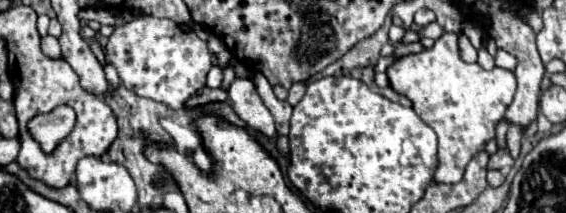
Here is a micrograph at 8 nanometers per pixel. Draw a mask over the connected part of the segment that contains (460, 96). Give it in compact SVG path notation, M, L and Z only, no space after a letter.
M443 33L431 49L405 55L387 69L391 87L413 101L415 113L439 137L437 183L459 183L463 179L471 157L495 137L495 127L511 105L517 85L513 71L501 67L487 71L479 63L465 63L457 39L457 33Z

